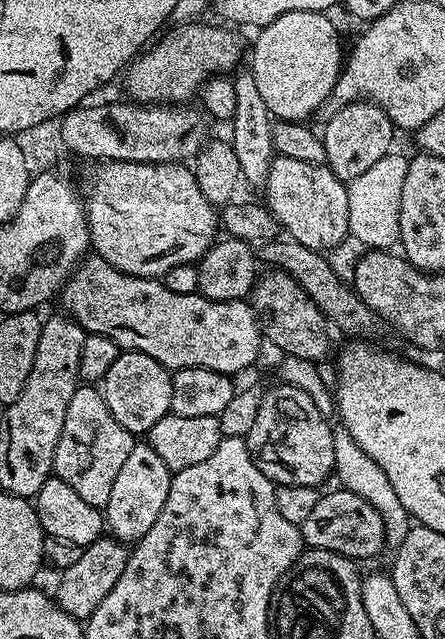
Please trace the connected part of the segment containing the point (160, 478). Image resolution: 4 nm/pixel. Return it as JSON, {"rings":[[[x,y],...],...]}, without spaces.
{"rings":[[[133,443],[122,471],[114,481],[110,502],[106,502],[106,506],[102,509],[107,531],[119,543],[125,546],[135,545],[137,540],[141,540],[149,532],[150,526],[154,526],[158,514],[162,514],[162,506],[166,506],[166,494],[170,494],[173,475],[166,462],[162,462],[158,454],[154,454],[154,450],[148,443]]]}

